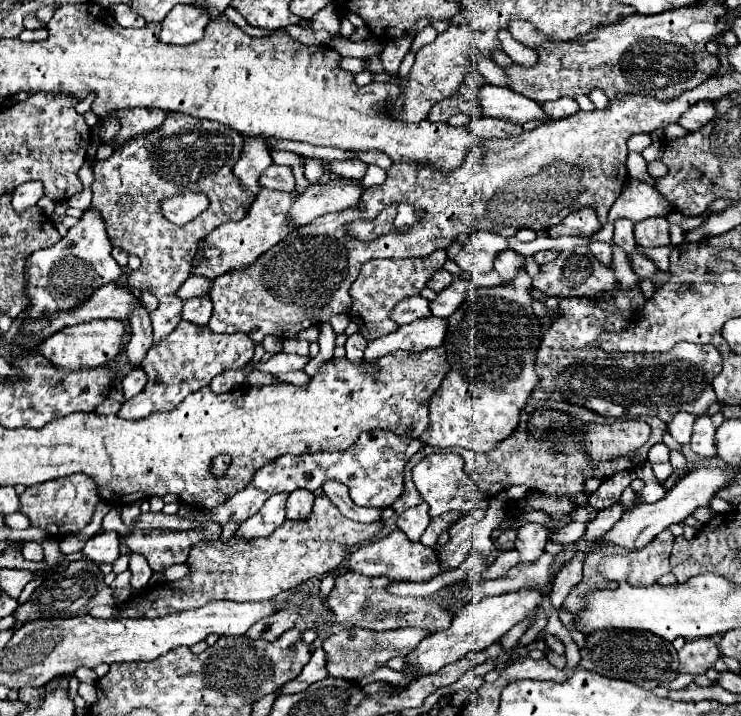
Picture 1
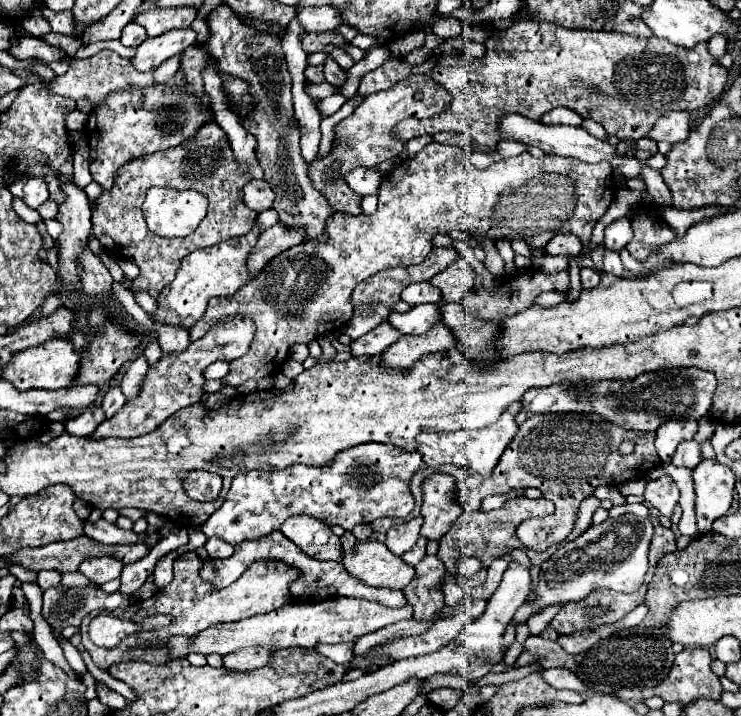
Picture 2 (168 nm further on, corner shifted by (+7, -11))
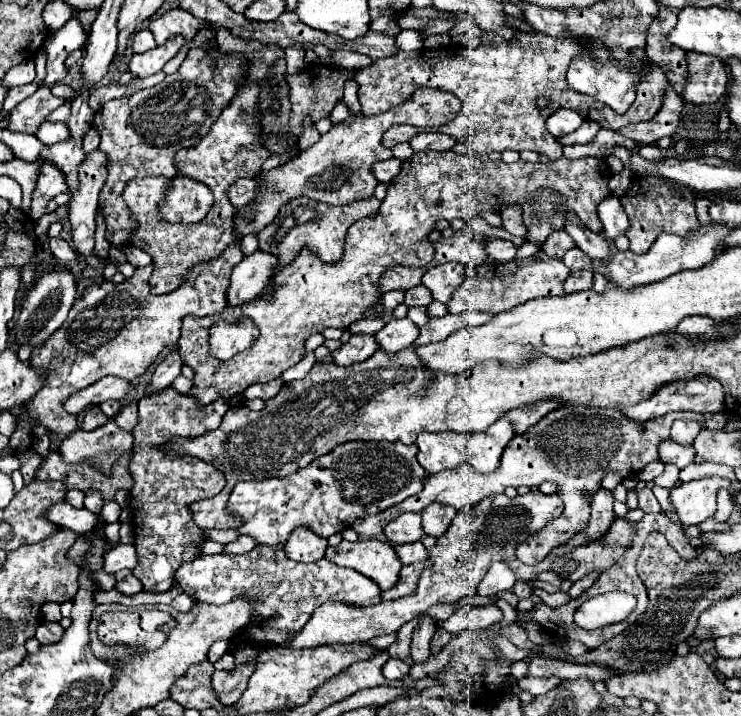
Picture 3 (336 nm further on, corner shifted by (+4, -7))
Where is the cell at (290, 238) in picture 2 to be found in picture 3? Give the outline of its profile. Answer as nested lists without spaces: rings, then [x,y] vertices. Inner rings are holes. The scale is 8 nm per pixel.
[[[253,252],[245,256],[231,274],[231,286],[227,292],[229,306],[237,306],[257,298],[267,286],[275,272],[277,256],[269,252]]]

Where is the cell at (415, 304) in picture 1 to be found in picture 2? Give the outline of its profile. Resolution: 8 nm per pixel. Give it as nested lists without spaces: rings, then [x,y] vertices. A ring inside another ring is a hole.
[[[388,322],[378,324],[374,330],[366,332],[364,336],[352,340],[350,344],[350,354],[356,356],[372,356],[372,354],[382,354],[390,344],[394,344],[400,338],[398,332],[392,332],[392,326]]]

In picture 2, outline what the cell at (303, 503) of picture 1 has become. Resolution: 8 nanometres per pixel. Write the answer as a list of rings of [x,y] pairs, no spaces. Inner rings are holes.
[[[310,516],[288,518],[280,532],[314,560],[340,560],[342,556],[340,538],[336,538],[326,524]]]

